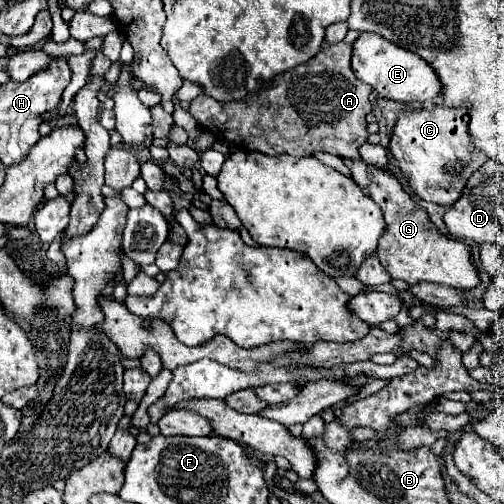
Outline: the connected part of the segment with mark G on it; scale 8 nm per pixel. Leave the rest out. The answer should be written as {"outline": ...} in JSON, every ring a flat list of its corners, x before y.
{"outline":[[360,159,346,161,346,167,352,171,352,179,358,183,364,195,368,195,382,209,386,231,378,243,378,259,392,277,404,279,408,285,418,281,440,283,454,289,472,289,478,285,476,269,470,263,470,247,442,235,430,221,428,213,412,201,392,173,368,167]]}

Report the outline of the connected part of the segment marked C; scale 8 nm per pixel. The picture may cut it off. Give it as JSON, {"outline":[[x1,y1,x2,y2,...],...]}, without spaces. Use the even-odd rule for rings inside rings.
{"outline":[[436,105,430,109,404,109,392,129,388,143,402,175,408,179,410,189,424,201,438,205,454,205,460,197,468,177,480,169,486,155,470,143,468,109]]}

